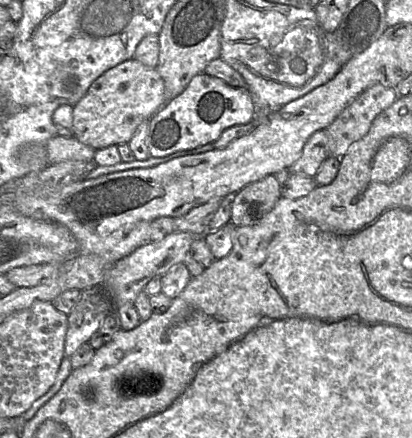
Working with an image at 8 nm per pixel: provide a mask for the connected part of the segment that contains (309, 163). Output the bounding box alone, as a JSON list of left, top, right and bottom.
[288,129,328,177]

